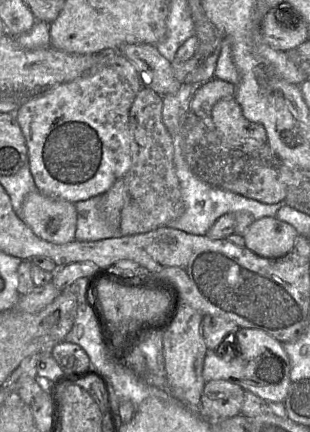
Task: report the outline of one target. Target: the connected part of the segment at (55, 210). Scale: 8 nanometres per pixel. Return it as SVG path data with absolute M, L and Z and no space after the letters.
M35 190L25 197L19 218L47 242L63 245L75 240L77 210L74 203Z

